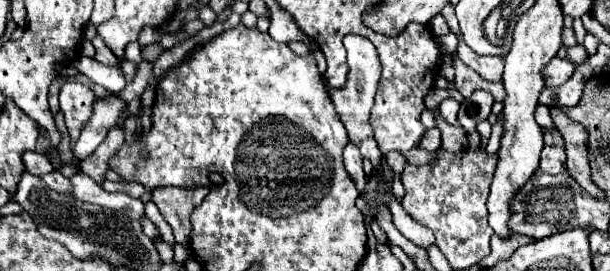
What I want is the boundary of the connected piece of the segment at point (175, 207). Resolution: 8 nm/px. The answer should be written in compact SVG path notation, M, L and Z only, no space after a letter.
M163 187L151 193L153 203L159 207L163 219L171 225L175 243L189 247L191 237L191 211L199 207L201 199L207 195L207 187Z

